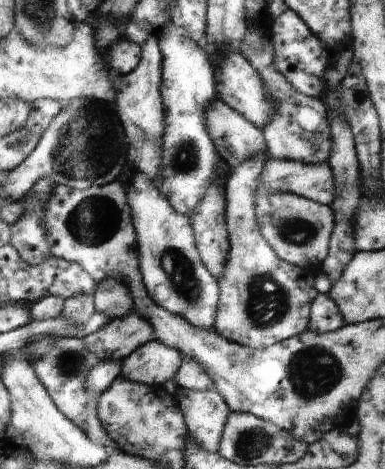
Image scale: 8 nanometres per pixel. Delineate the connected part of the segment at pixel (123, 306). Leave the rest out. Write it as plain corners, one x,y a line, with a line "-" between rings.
116,279
97,283
97,292
92,296
95,312
102,313
109,320
122,319
134,311
136,304
129,285

